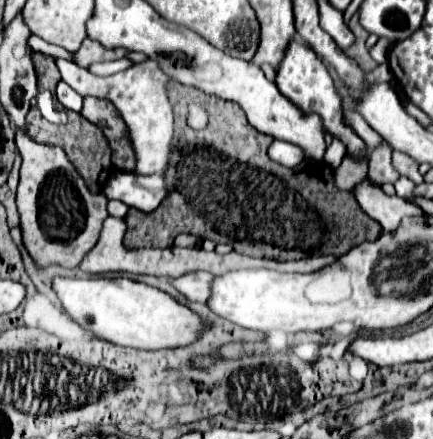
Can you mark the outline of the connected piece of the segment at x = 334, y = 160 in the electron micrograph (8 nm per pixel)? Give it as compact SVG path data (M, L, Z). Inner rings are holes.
M334 139L334 141L328 145L326 153L324 153L324 161L336 169L336 167L340 165L340 161L342 161L344 155L346 155L346 147L344 147L344 143L338 141L338 139Z

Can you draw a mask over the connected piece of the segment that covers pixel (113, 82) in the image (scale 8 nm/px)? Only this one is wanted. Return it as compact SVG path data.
M63 58L55 59L56 66L60 69L61 79L72 89L76 89L80 95L92 95L92 97L104 97L110 99L116 109L120 111L124 123L130 129L130 141L136 151L136 169L134 173L142 175L164 175L164 167L168 167L168 159L172 155L174 145L174 113L168 99L168 85L172 81L170 75L164 75L160 71L160 65L156 61L144 61L136 63L134 67L120 71L116 75L98 77L92 75L88 69L78 67L76 63L70 63L64 68Z

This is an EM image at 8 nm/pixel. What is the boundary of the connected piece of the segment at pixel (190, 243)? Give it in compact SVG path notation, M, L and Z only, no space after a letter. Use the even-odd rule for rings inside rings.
M182 233L182 235L176 237L174 245L180 245L180 247L200 247L202 239L198 239L196 235L190 235L190 233Z

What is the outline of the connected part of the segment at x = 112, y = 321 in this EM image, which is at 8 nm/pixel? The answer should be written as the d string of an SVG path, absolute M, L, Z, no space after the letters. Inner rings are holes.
M56 275L52 277L52 289L72 321L114 345L134 349L174 349L180 345L190 345L202 329L198 315L180 305L174 297L126 277L72 279Z

